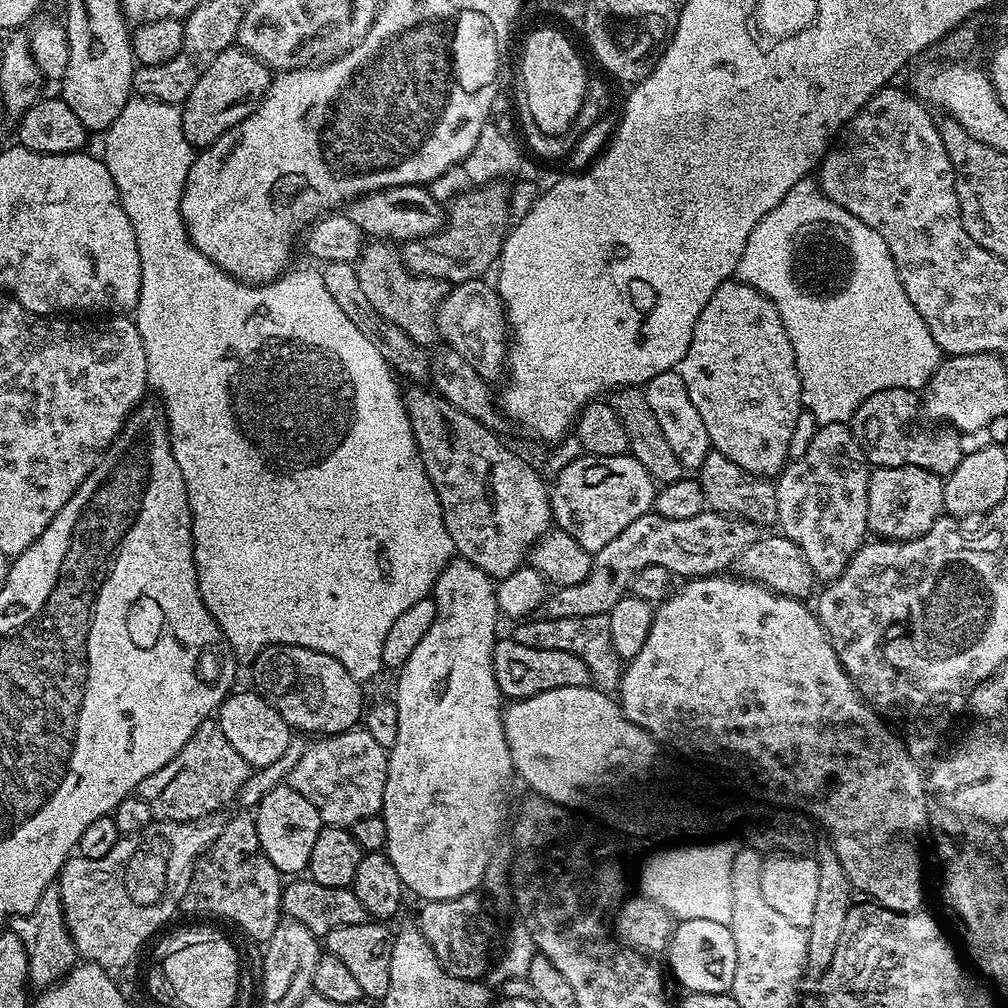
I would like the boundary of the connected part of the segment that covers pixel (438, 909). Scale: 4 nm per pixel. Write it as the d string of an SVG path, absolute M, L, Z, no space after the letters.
M469 894L449 900L429 900L419 905L421 934L434 950L440 965L452 976L463 980L479 981L487 977L497 955L496 943L500 940L500 932L487 906L478 897Z

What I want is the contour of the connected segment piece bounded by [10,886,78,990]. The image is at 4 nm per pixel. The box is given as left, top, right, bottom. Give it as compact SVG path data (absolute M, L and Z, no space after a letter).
M53 886L45 890L42 898L38 898L38 906L34 906L34 910L30 910L26 916L15 917L10 928L16 933L28 955L29 985L37 984L37 989L43 990L49 984L59 984L61 978L76 967L76 944L68 933L59 887Z

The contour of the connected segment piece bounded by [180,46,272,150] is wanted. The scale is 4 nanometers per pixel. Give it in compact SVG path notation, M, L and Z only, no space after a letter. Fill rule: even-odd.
M227 48L203 71L197 85L181 105L182 128L186 140L195 149L202 150L213 144L221 134L244 121L263 100L272 81L272 72L256 56L244 49Z

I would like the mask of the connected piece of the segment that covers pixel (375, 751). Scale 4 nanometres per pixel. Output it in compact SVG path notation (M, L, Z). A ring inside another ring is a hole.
M360 726L313 740L316 741L305 747L288 772L287 787L302 794L302 798L318 810L321 821L334 828L348 828L358 822L358 818L381 815L386 794L388 749L374 742Z

